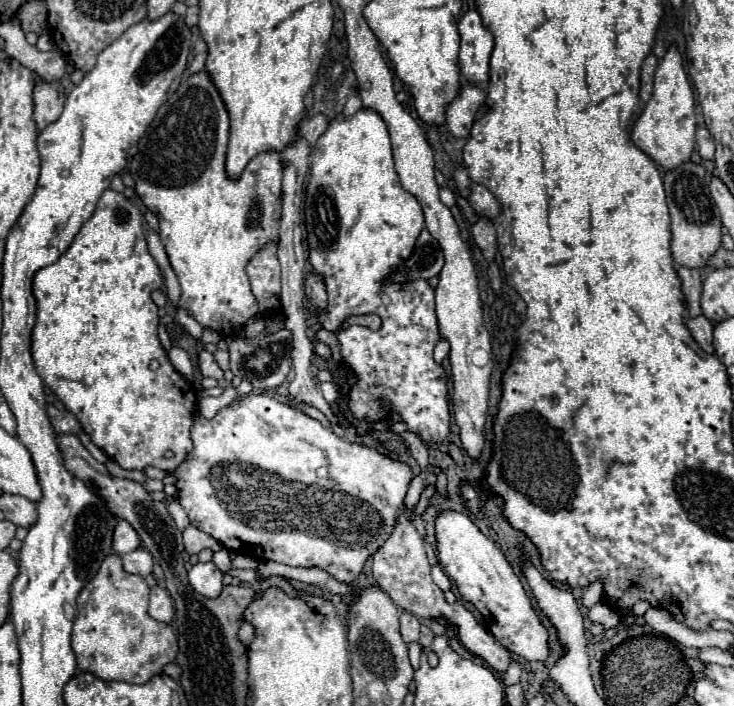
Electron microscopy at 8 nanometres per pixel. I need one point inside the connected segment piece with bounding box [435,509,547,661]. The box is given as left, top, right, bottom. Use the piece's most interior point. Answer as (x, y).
(483, 576)

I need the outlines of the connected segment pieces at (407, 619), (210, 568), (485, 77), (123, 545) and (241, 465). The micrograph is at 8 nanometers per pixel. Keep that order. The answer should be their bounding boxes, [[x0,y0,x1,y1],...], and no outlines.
[[399,611,421,643],[187,561,223,597],[459,11,493,85],[113,521,141,555],[169,393,413,583]]

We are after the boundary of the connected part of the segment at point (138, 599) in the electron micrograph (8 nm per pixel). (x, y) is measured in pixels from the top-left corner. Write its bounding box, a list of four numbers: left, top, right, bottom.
[71,555,177,683]

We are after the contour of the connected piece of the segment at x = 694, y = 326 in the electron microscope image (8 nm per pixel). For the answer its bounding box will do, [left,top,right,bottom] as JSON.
[685,315,713,355]

